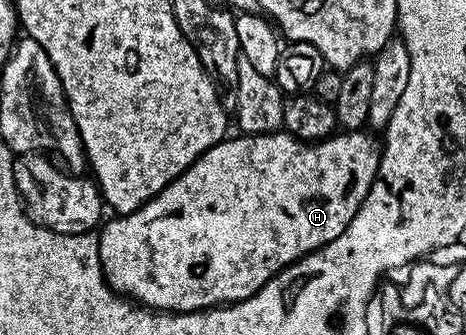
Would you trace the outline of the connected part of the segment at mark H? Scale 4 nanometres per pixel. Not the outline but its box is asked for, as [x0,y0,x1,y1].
[98,131,381,313]

